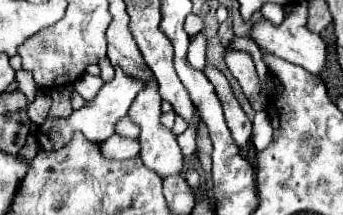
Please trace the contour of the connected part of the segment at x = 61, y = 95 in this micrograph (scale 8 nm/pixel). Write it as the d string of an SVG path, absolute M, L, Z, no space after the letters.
M59 86L59 88L51 90L51 96L53 96L53 106L49 110L51 118L67 118L73 112L71 102L69 102L71 90L73 90L73 86Z

